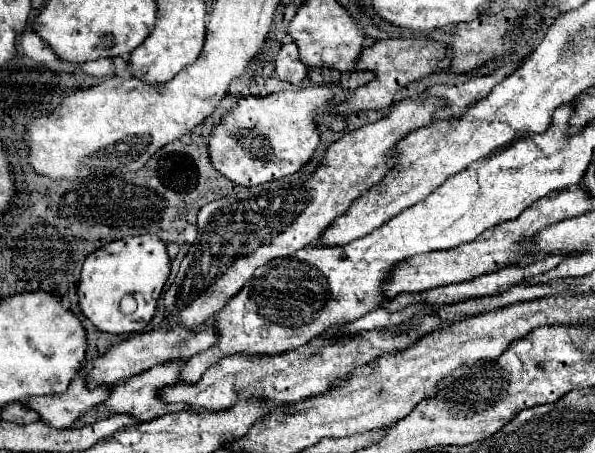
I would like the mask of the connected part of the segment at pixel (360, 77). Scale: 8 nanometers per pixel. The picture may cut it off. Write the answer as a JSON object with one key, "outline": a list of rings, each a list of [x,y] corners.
{"outline":[[[347,72],[347,74],[341,74],[337,86],[347,88],[347,90],[355,90],[355,88],[367,84],[369,80],[373,80],[371,72]]]}

